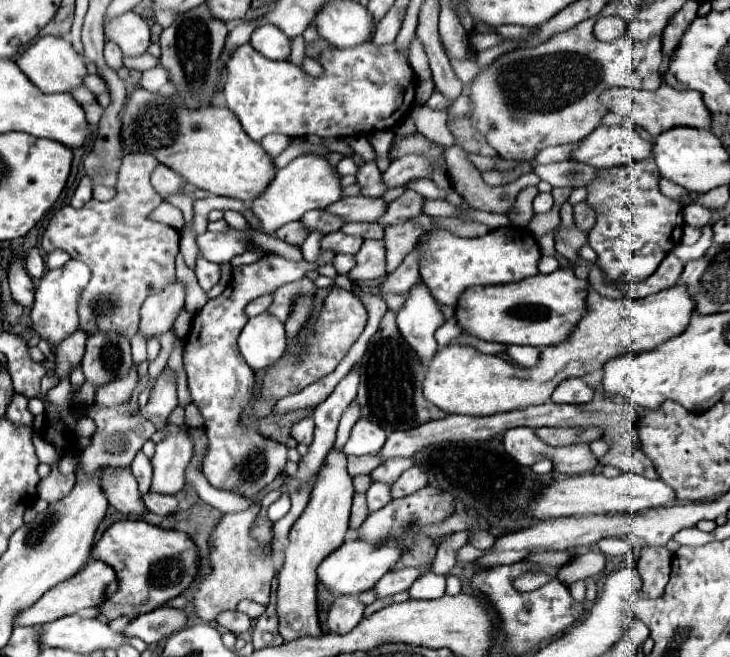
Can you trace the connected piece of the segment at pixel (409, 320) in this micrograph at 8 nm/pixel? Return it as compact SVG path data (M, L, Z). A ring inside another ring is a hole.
M417 281L407 297L403 307L397 311L397 327L403 339L419 353L421 363L427 367L429 359L437 351L437 341L433 333L445 323L445 315L435 303L423 281Z

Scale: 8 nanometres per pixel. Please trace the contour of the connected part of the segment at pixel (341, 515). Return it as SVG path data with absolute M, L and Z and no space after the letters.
M335 447L327 455L323 467L317 473L311 499L291 527L289 545L285 549L285 565L279 571L279 589L277 589L277 613L279 613L279 633L285 641L295 641L301 637L319 637L321 627L317 619L317 567L319 563L333 553L349 531L353 483L347 473L347 455Z

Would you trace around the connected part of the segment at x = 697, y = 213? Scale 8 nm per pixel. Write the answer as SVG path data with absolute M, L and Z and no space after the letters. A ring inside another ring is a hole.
M688 205L683 209L686 224L702 227L710 223L711 211L700 205Z

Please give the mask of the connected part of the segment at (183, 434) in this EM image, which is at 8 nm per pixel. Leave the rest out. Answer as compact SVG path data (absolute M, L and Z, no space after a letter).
M183 429L179 433L171 433L171 435L167 435L167 439L157 443L155 455L151 457L153 483L151 483L149 491L151 493L163 493L163 495L177 493L185 485L185 469L187 469L191 457L193 457L193 443L191 443L191 437L189 437L187 429Z

